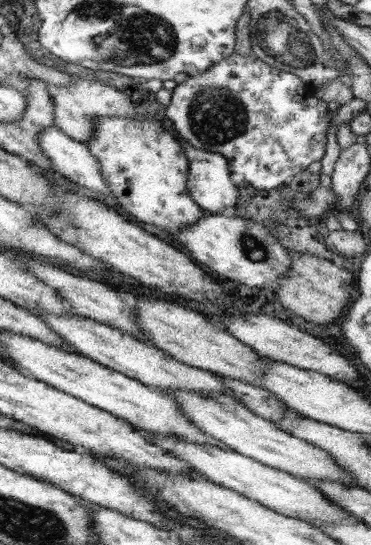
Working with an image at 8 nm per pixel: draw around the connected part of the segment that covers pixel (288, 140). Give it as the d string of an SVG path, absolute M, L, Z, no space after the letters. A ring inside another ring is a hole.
M234 52L231 56L224 58L221 62L214 64L203 74L190 76L183 82L178 84L172 91L171 102L166 106L166 116L171 120L174 126L175 135L182 141L185 140L189 145L199 147L201 150L215 151L222 154L229 161L230 171L243 174L249 186L257 188L257 190L271 190L277 186L289 186L295 174L307 171L307 166L311 162L321 160L325 154L325 143L327 140L327 130L330 124L330 114L327 108L327 102L319 99L313 94L315 88L303 82L296 74L275 68L262 60L259 60L255 54L239 54Z

